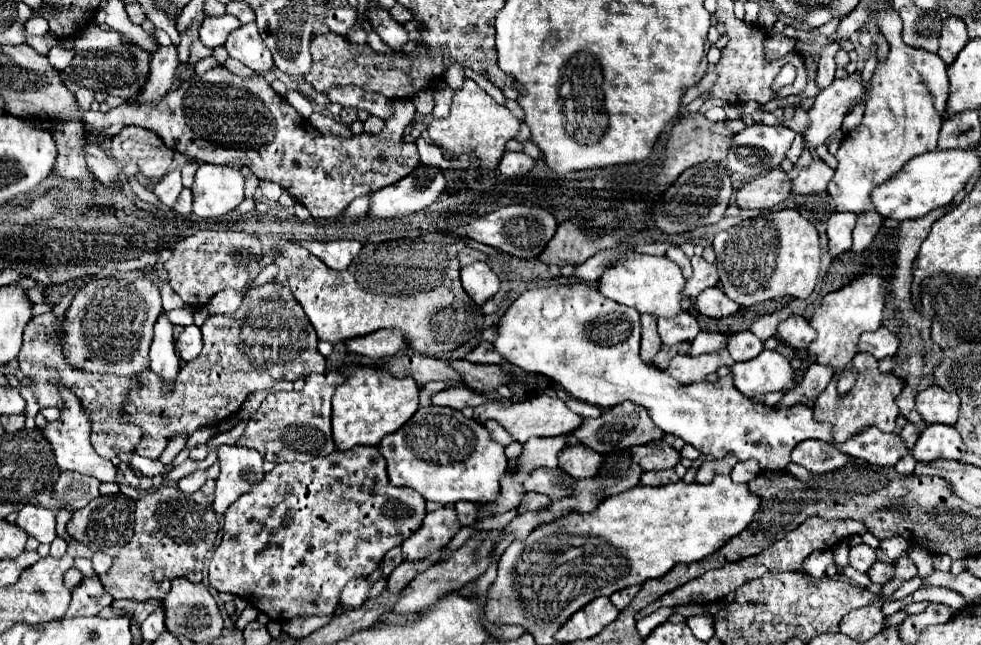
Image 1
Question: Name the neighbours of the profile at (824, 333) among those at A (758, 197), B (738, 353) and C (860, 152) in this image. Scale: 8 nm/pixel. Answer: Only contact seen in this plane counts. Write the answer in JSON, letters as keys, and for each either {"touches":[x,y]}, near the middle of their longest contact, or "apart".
{"A":"apart","B":"apart","C":"apart"}

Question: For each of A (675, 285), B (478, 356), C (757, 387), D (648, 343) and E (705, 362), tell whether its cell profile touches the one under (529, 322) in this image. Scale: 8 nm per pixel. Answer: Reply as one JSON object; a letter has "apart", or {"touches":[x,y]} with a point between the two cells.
{"A":{"touches":[617,301]},"B":{"touches":[497,351]},"C":{"touches":[740,391]},"D":{"touches":[639,342]},"E":{"touches":[680,382]}}

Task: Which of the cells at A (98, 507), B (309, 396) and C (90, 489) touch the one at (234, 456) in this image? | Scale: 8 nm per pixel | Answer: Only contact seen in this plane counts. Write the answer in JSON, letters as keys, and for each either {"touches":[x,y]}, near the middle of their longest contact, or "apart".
{"A":"apart","B":{"touches":[259,453]},"C":"apart"}

